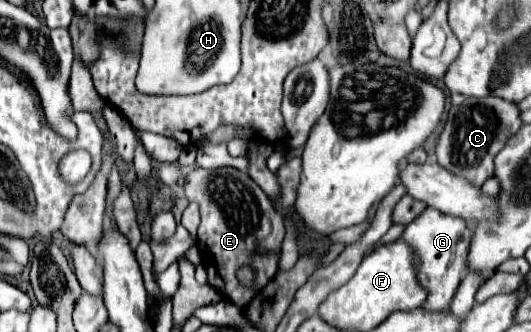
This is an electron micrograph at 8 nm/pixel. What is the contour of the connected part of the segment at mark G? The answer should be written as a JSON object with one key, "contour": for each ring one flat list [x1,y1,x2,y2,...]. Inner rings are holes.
{"contour":[[425,208,425,212,421,212,411,224,405,226,401,238,411,242,411,246,415,248,415,254,421,260,419,280,423,280,423,286,431,290,431,296,427,296,423,308,431,308,431,310,449,308,459,288,459,282,467,274,467,252,469,252,471,236,473,230,463,220,441,214,435,208]]}

